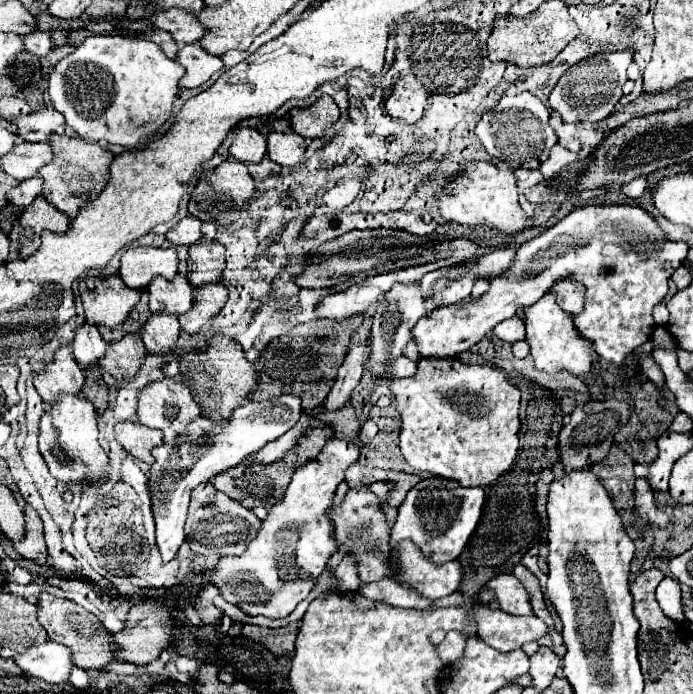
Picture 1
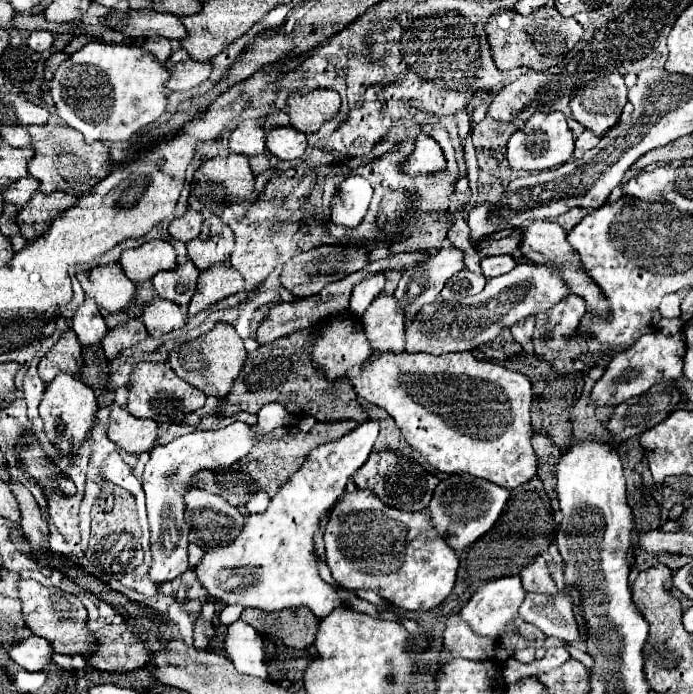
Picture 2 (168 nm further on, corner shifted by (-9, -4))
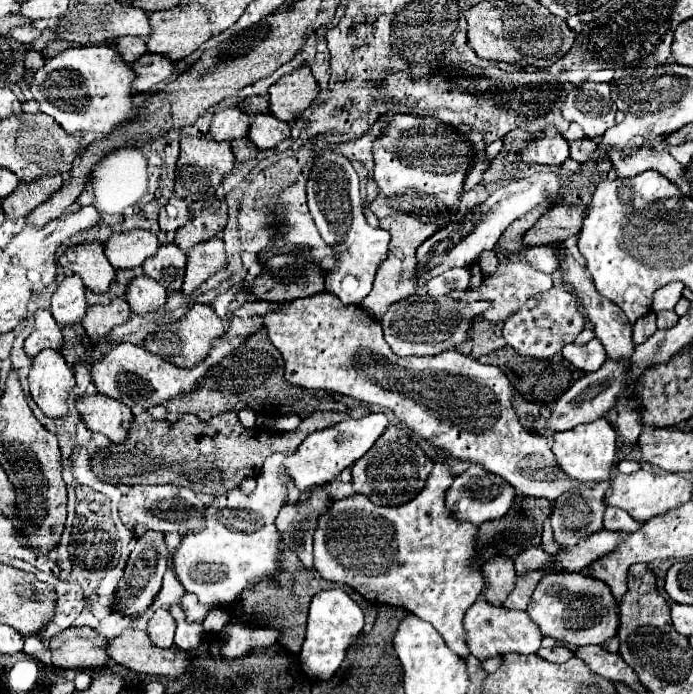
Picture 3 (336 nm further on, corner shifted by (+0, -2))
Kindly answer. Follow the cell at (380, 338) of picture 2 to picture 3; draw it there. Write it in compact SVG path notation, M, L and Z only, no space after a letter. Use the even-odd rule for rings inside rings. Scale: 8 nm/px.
M395 115L385 125L383 135L375 139L373 157L375 181L381 195L369 209L377 215L381 227L391 233L391 245L387 259L377 269L373 289L363 303L365 313L379 321L393 303L415 293L411 277L417 245L449 223L443 215L457 211L463 177L471 167L471 149L463 137L435 119Z

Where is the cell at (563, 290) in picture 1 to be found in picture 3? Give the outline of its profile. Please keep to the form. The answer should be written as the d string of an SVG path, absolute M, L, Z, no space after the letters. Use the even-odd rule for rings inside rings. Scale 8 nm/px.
M553 287L545 293L533 295L513 317L509 317L509 321L505 321L503 325L503 337L521 355L547 359L559 353L563 345L571 343L577 337L577 333L583 329L583 323L585 317L573 293L565 287Z

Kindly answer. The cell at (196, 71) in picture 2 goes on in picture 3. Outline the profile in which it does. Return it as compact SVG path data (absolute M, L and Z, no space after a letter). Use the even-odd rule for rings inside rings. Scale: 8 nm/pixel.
M145 53L141 61L133 63L133 69L137 73L133 91L149 91L159 83L167 81L175 73L175 61L161 53Z

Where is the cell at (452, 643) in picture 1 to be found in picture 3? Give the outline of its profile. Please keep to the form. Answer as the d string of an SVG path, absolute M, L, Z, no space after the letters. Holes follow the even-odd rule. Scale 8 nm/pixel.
M435 463L425 489L413 501L401 507L381 507L359 493L333 501L327 513L319 517L317 531L313 535L313 557L315 569L323 579L353 587L373 605L385 603L415 613L439 631L453 653L465 659L469 655L469 647L463 617L477 601L483 581L481 567L477 561L473 561L477 527L469 523L457 523L455 517L445 509L445 491L453 483L453 477L455 475L443 463Z

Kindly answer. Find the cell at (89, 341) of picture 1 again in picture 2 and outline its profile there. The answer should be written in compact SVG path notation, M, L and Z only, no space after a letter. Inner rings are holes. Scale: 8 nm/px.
M84 299L84 303L76 307L72 315L72 329L84 347L100 343L108 331L104 317L100 315L98 305L92 299Z

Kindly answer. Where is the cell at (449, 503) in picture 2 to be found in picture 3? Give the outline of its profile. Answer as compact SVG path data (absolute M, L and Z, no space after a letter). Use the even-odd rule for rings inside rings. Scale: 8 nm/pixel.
M471 465L461 475L455 475L451 487L445 493L445 507L453 513L457 521L479 527L485 521L501 519L509 511L513 499L515 491L511 485L505 485L505 481L499 481L499 477L493 477L491 473L485 473L485 469L477 469L477 465Z

